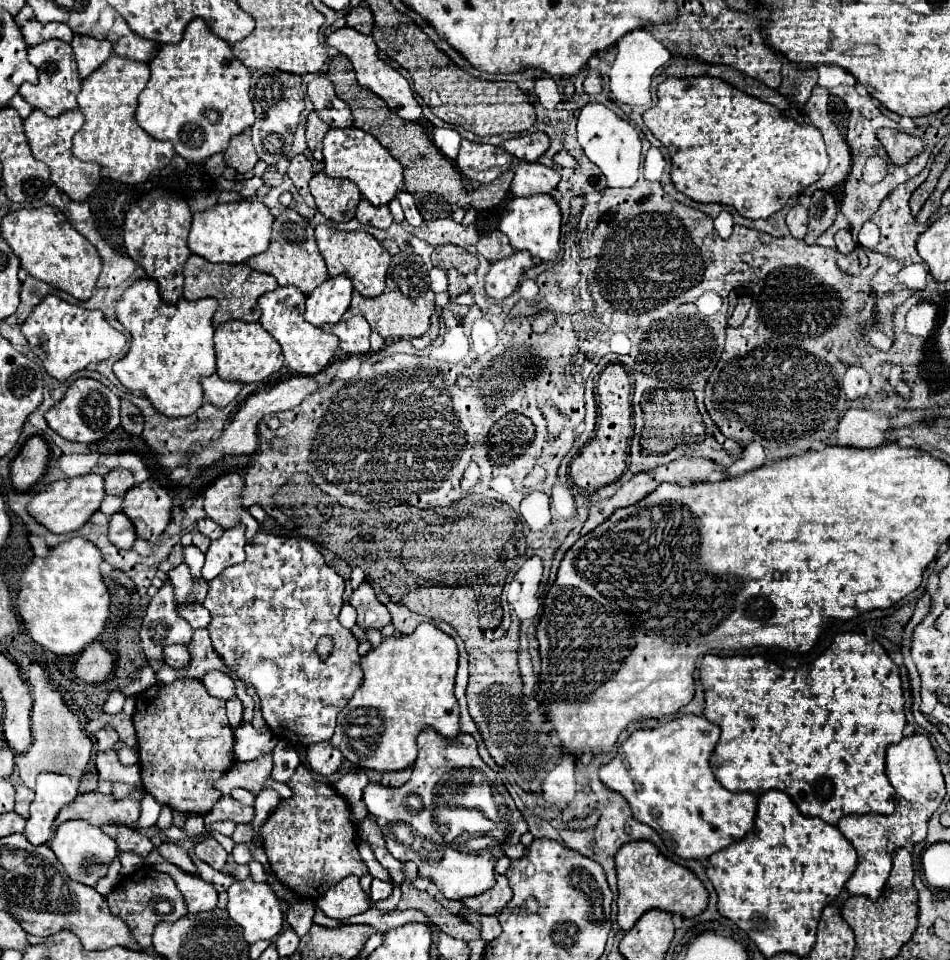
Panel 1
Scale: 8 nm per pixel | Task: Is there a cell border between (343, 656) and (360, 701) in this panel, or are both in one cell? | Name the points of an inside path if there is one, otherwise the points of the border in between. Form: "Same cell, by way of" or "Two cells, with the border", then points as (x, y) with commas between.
Two cells, with the border (330, 741), (336, 728), (338, 715), (347, 706), (349, 700), (355, 695), (355, 692), (364, 680), (364, 674), (360, 667), (360, 659), (362, 657)

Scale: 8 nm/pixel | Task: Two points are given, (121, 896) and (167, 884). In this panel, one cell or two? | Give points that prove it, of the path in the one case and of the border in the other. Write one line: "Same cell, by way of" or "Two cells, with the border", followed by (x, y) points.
Same cell, by way of (121, 892)

